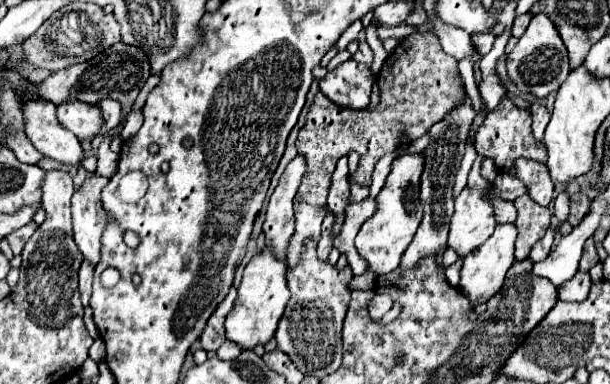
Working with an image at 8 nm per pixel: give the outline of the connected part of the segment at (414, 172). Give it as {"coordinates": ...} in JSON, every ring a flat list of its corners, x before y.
{"coordinates":[[410,141,398,145,398,157,392,161,390,175,386,177,386,183,376,197,376,211,356,235,356,249,368,261,368,271,374,275,386,275,398,267,402,253,410,245,422,221,422,203,418,195,420,175,424,171,424,153,410,153,410,145]]}

